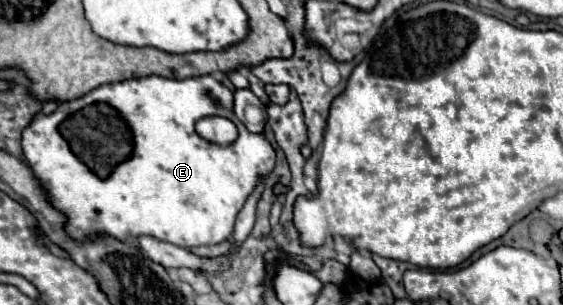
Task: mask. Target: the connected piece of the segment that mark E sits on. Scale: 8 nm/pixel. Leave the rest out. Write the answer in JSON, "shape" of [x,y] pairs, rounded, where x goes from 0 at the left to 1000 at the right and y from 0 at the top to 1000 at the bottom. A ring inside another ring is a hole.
{"shape":[[[259,252],[259,259],[231,259],[213,272],[178,279],[146,325],[114,331],[92,377],[67,377],[39,436],[39,482],[50,541],[57,548],[60,574],[89,613],[89,639],[96,639],[96,666],[124,705],[124,770],[153,770],[153,757],[195,757],[206,784],[220,777],[245,777],[266,770],[284,790],[316,803],[316,810],[352,810],[373,797],[394,797],[409,784],[416,757],[416,725],[430,672],[437,666],[437,639],[451,620],[451,587],[458,574],[476,574],[487,554],[487,489],[472,462],[469,443],[451,443],[437,430],[426,390],[416,390],[416,364],[409,364],[416,311],[405,285],[387,272],[380,252],[348,252],[348,259],[284,259],[284,252]],[[185,331],[199,351],[210,351],[213,377],[231,403],[238,430],[238,508],[213,534],[188,587],[171,580],[121,482],[114,449],[103,430],[103,410],[114,384],[142,364],[146,351]],[[359,384],[401,384],[423,416],[423,456],[409,475],[384,475],[359,456],[345,430],[345,403]]]}

